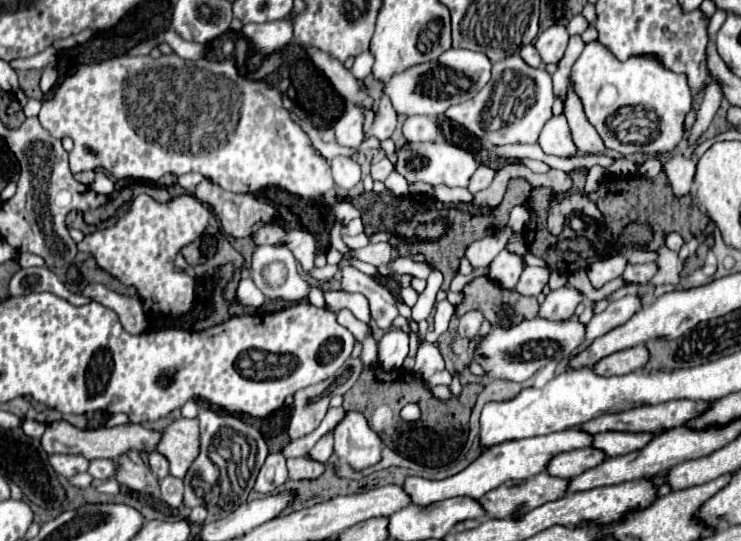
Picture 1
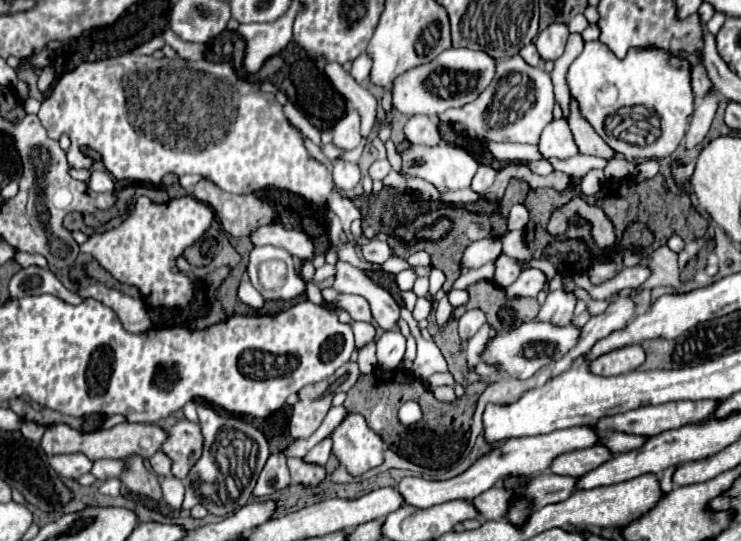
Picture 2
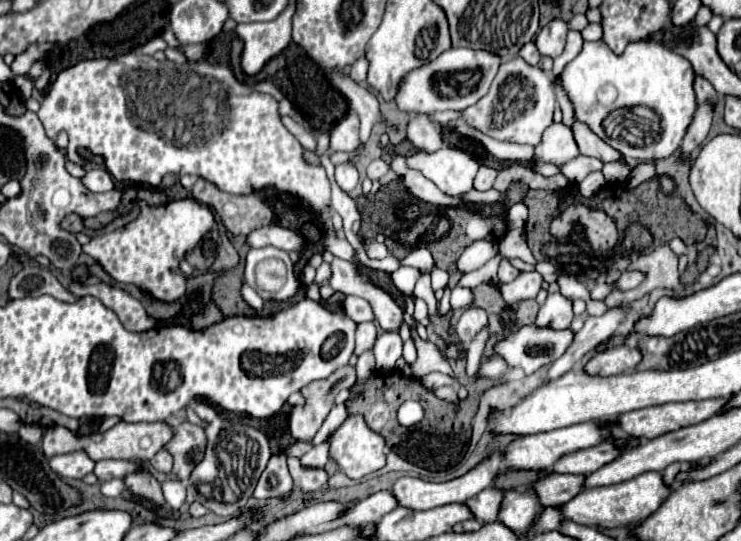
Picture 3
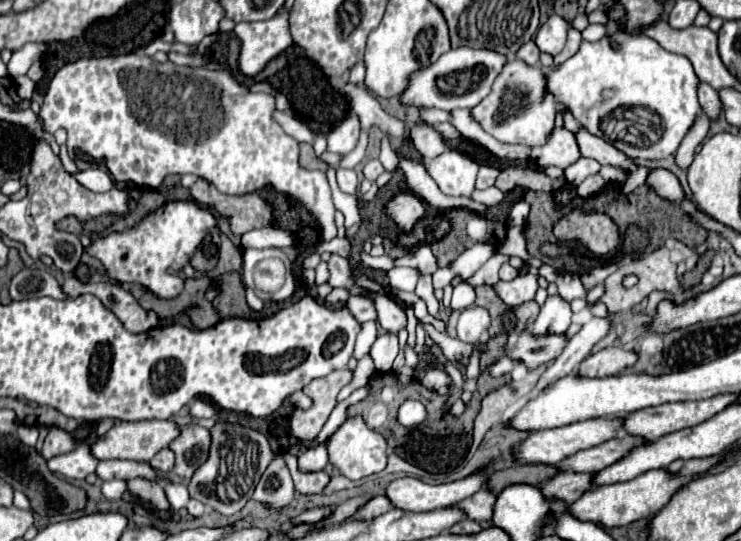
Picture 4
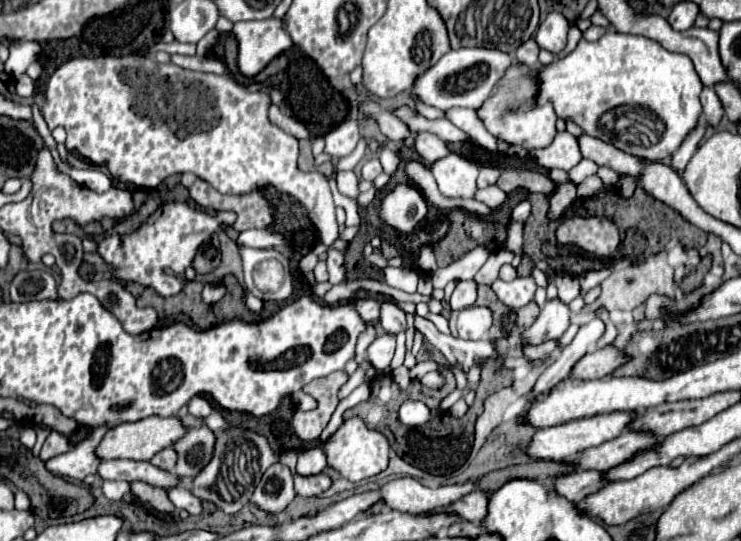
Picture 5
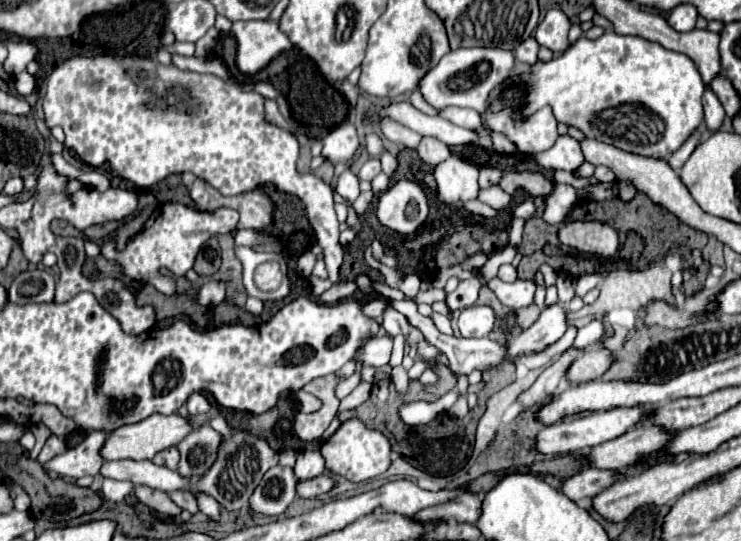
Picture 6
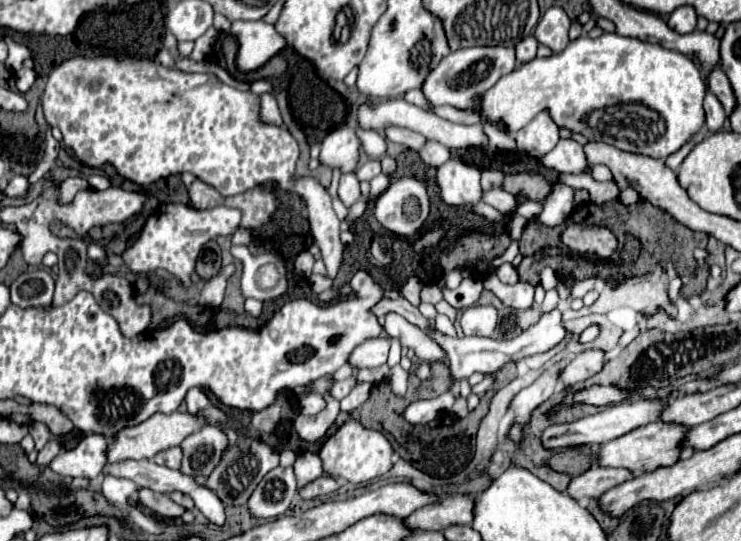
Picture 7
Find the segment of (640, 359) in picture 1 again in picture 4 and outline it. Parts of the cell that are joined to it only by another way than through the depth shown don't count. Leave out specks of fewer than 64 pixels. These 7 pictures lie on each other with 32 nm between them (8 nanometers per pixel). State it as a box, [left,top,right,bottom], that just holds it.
[580,346,638,378]

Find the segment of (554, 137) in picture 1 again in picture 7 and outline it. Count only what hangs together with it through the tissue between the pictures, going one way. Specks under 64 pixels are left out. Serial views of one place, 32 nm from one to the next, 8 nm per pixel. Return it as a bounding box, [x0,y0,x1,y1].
[538,138,588,174]

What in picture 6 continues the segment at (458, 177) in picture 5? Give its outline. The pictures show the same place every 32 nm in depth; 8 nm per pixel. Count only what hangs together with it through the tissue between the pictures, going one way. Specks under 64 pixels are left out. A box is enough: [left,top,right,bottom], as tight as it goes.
[434,156,478,202]

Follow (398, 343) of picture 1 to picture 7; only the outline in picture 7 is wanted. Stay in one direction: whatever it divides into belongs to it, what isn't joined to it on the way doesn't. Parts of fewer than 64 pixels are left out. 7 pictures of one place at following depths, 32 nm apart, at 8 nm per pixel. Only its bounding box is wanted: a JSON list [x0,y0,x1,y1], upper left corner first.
[348,336,390,368]

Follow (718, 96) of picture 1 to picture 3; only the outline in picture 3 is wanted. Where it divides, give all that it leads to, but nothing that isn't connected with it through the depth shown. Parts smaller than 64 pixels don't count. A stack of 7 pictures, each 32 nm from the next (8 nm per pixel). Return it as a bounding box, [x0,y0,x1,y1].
[682,100,714,154]

